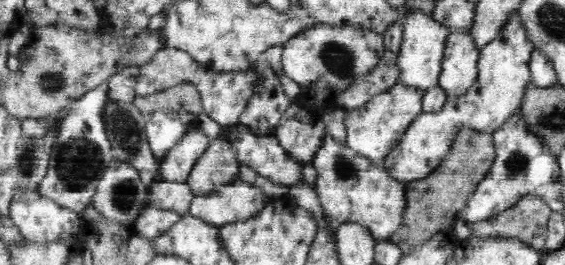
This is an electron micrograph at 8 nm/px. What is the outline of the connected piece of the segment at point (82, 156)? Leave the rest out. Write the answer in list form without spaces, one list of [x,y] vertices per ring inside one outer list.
[[[102,81],[97,87],[86,91],[70,108],[64,107],[55,115],[26,119],[21,123],[22,134],[30,139],[44,137],[50,130],[54,131],[49,165],[37,186],[37,193],[79,213],[92,201],[105,170],[118,159],[101,121],[101,108],[107,95],[108,81]]]

